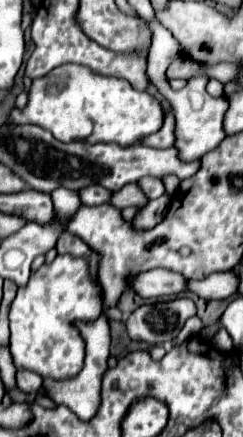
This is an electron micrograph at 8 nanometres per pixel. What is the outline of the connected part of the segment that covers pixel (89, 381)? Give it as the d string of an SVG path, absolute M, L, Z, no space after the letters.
M102 314L94 322L76 322L76 326L78 326L78 332L82 334L82 340L86 344L86 358L84 358L82 370L74 378L64 378L64 380L44 378L42 386L44 386L46 394L56 404L68 406L80 420L90 420L98 412L100 384L102 384L102 376L104 376L106 368L108 368L106 360L108 360L108 350L110 350L110 324L108 324L108 318Z

